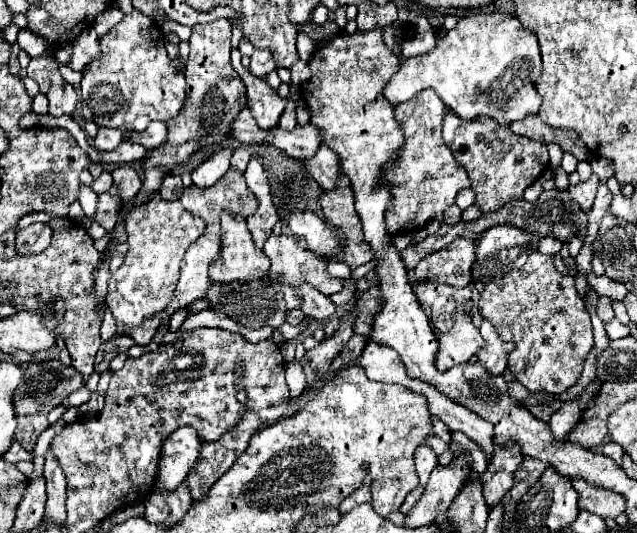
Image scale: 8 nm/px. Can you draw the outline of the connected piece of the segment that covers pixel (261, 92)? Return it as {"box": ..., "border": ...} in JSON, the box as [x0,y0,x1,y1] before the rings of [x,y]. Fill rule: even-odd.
{"box":[232,50,288,130],"border":[[[232,50],[232,66],[238,72],[238,76],[242,78],[244,86],[246,86],[246,106],[252,112],[252,118],[256,120],[256,124],[260,126],[260,130],[272,130],[280,116],[284,114],[288,100],[280,98],[276,94],[276,90],[272,86],[266,84],[264,78],[258,78],[254,74],[250,74],[242,64],[240,58],[242,54],[238,50]]]}

